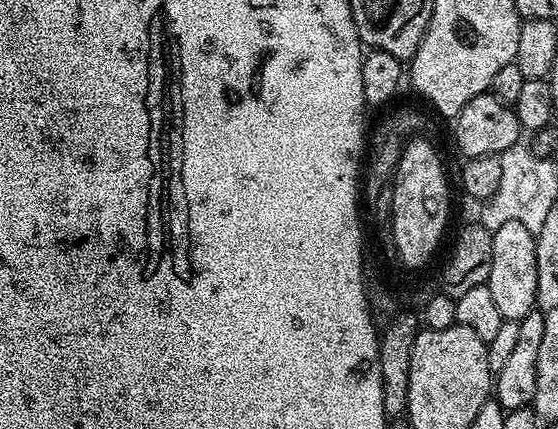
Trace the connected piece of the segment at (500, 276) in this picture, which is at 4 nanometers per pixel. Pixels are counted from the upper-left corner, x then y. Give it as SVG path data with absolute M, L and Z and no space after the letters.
M509 221L492 231L493 266L489 266L486 286L504 320L521 321L525 318L525 314L536 311L539 295L537 294L535 238L536 233L527 230L519 221Z

